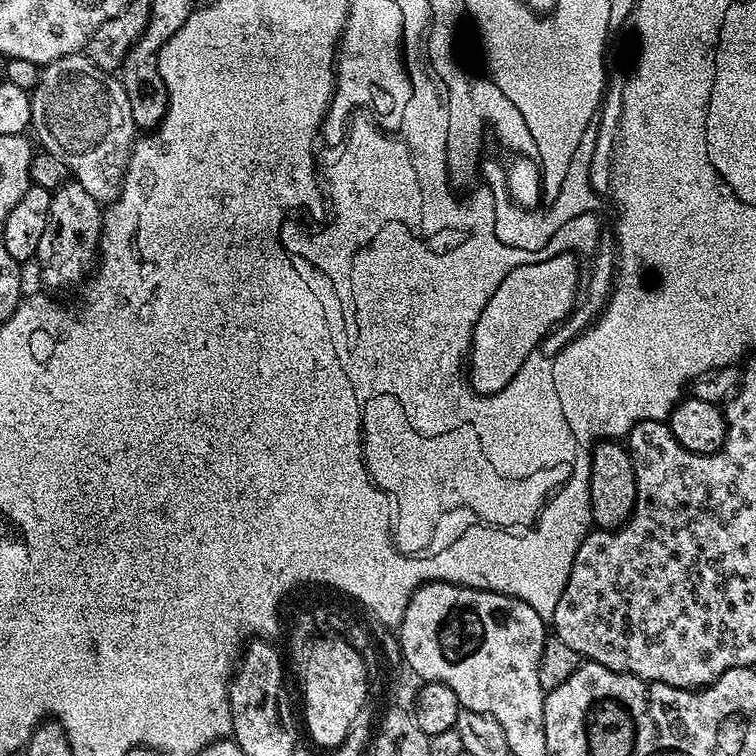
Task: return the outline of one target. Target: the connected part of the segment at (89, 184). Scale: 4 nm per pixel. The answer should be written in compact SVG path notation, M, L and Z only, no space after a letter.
M75 52L69 56L58 58L54 62L40 68L40 77L32 89L32 123L31 131L36 131L35 139L40 139L39 147L43 151L54 154L62 166L66 166L71 179L82 186L101 202L111 202L120 194L120 185L124 182L124 172L128 168L128 158L132 154L132 146L138 139L138 129L130 114L130 98L126 98L126 90L120 85L113 73L103 72L94 62L90 62L87 54Z

